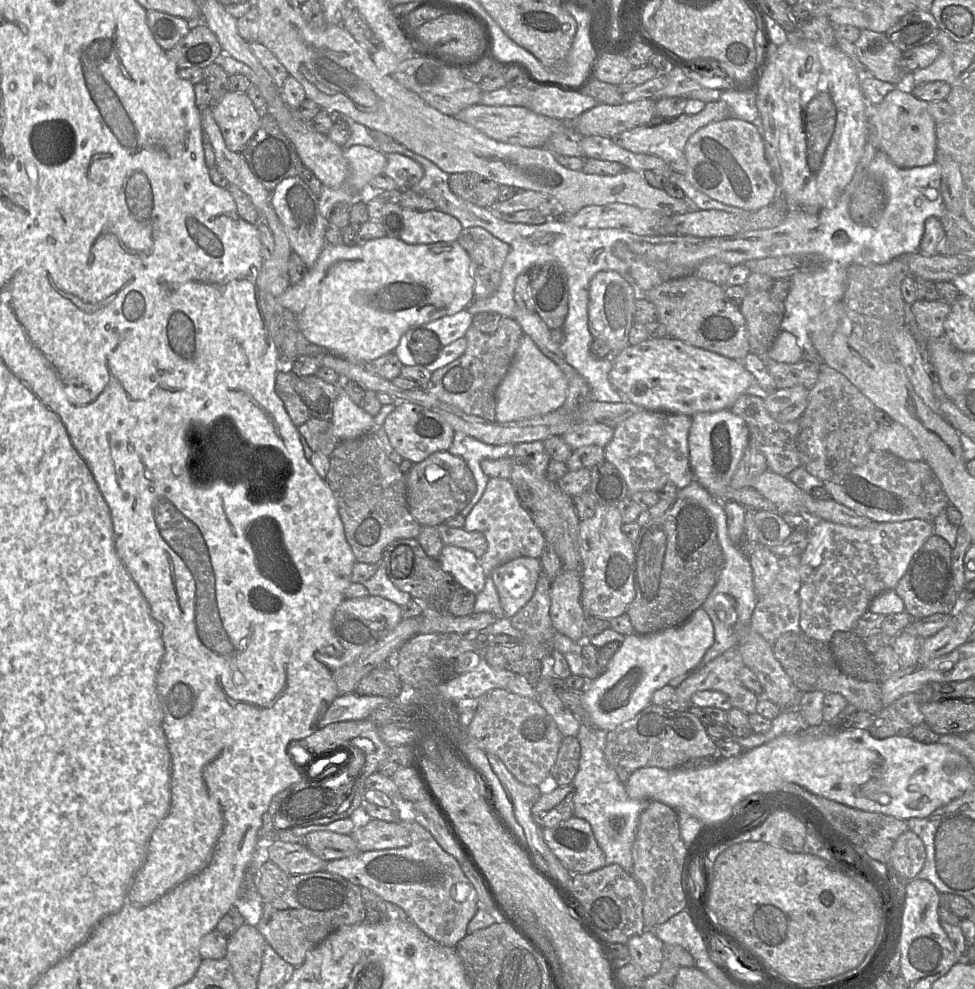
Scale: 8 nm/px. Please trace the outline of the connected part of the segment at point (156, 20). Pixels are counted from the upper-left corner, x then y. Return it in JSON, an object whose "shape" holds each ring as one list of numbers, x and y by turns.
{"shape":[[156,10,146,11,146,22,155,41,164,51,173,48,190,31,186,19]]}

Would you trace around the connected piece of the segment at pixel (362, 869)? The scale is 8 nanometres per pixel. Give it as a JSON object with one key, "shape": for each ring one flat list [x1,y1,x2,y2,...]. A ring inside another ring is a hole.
{"shape":[[416,821,403,822,403,825,410,832,411,843,408,846,360,852,351,857,331,860,327,862,325,871,339,875,361,888,369,889,385,901,399,906,409,920,430,939,441,946,455,948,467,935,467,925,478,910,477,893,458,861,439,846,427,829]]}

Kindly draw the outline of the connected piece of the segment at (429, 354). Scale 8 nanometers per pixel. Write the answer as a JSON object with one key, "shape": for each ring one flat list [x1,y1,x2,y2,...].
{"shape":[[413,326,401,336,393,352,404,366,426,366,437,359,443,348,435,332]]}

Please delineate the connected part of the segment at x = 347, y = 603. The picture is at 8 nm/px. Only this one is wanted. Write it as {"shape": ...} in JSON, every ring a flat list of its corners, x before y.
{"shape":[[368,595,361,598,345,598,337,607,332,622,342,651,340,653,335,651,335,655,328,655,326,648,322,647,314,653,314,657,330,671,334,671,355,661,367,649,389,634,402,619,401,607,383,597]]}

